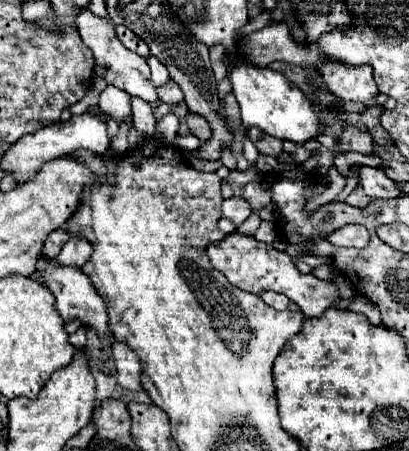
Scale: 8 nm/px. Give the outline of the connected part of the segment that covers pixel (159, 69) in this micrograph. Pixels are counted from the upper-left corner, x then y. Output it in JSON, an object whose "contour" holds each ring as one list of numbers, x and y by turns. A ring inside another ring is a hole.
{"contour":[[149,57,147,63,149,63,149,67,151,67,151,81,155,83,155,87,165,85,165,83,169,81,169,73,167,73,165,65,163,65,157,57]]}

